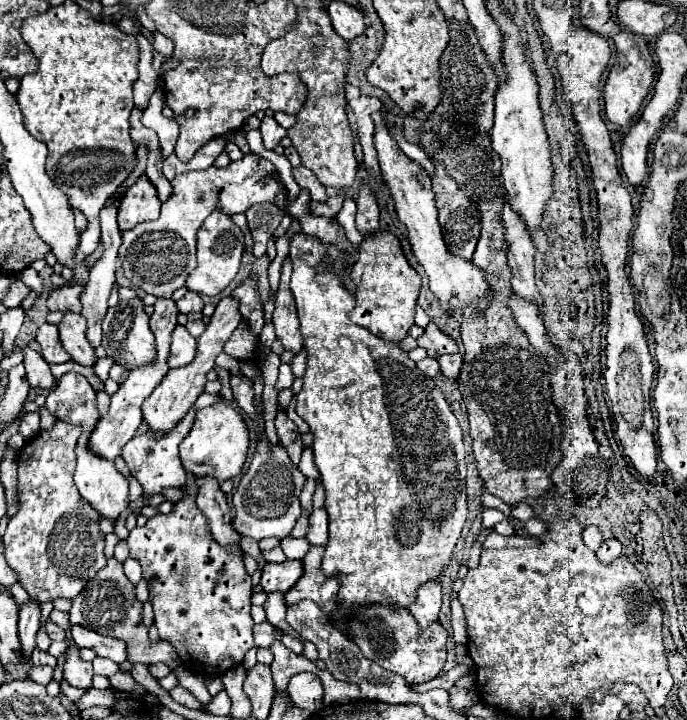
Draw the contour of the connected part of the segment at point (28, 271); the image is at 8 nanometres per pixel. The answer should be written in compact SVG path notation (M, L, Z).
M27 267L22 272L21 280L31 290L33 290L37 293L40 293L41 291L43 291L43 284L41 283L39 273L35 269L33 269L32 267Z

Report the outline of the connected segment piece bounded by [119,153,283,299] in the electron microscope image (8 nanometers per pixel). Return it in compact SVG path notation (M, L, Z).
M245 153L241 161L233 161L225 169L209 167L205 171L181 173L171 183L173 195L163 201L159 219L139 223L135 229L121 231L123 243L119 247L123 273L131 285L143 289L149 295L167 299L171 299L173 293L185 285L187 275L197 267L197 229L217 209L217 201L225 215L235 215L245 213L245 209L255 203L275 203L277 193L283 189L277 167L257 153Z

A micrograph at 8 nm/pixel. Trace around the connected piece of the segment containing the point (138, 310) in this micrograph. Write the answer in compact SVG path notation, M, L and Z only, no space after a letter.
M139 297L135 299L121 299L115 307L107 309L107 315L103 319L103 347L109 357L115 359L115 363L129 365L129 369L147 365L155 359L155 345L153 345L153 333L149 329L149 317L145 313L145 305Z

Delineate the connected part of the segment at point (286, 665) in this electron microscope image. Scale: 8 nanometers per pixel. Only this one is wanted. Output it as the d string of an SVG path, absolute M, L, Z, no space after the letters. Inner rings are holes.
M275 627L275 639L269 645L271 653L275 655L273 663L271 663L271 671L273 671L273 681L275 687L283 693L287 693L287 683L295 673L303 673L303 671L311 671L317 673L319 669L315 667L315 663L311 659L303 659L301 655L295 655L293 651L289 651L283 643L281 643L281 635L283 631L279 627Z

